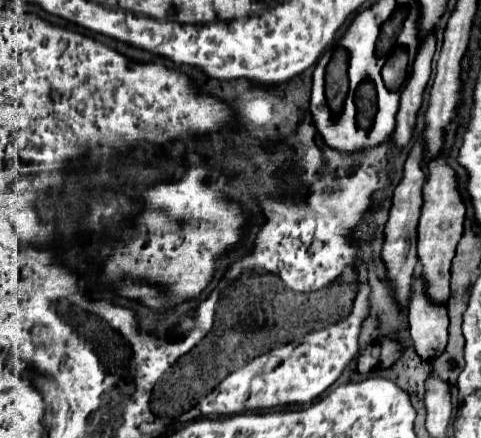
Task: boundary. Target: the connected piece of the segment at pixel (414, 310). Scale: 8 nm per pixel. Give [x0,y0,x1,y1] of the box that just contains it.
[408,279,448,363]

